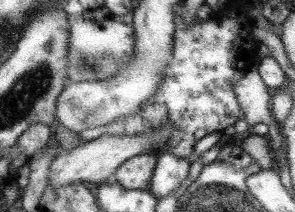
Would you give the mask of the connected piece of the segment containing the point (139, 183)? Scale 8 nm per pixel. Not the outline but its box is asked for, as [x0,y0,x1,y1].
[111,153,156,190]

